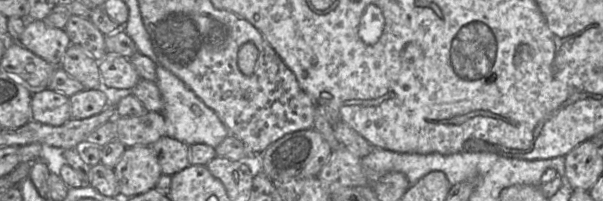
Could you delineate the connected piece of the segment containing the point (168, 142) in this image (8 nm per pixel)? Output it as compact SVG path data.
M164 136L151 147L164 175L173 176L191 166L189 162L190 146L172 137Z

